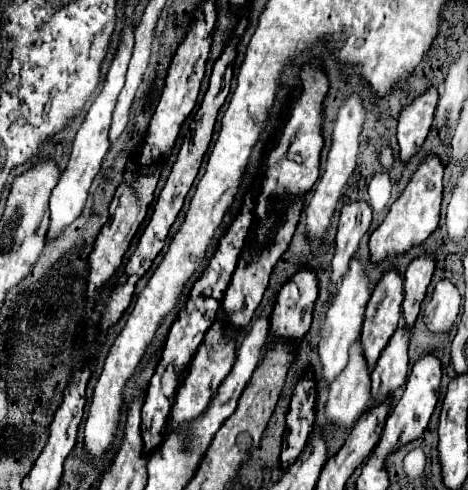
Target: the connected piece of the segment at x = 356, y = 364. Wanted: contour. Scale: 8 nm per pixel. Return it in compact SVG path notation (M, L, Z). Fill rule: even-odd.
M359 340L351 344L347 368L331 382L327 400L327 420L351 428L371 402L371 370L359 352Z

